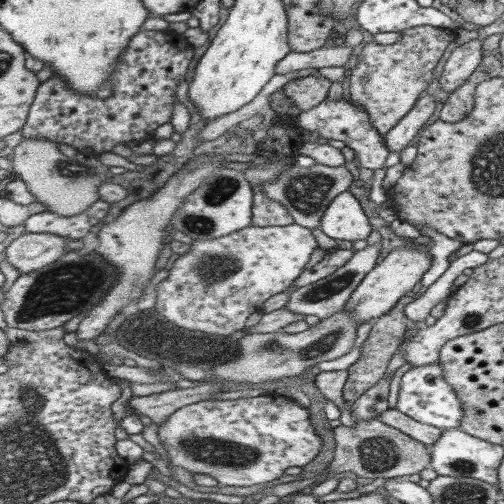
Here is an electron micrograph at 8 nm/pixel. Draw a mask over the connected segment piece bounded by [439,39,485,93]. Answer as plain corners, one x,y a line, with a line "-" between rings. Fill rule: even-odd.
474,39
452,51
439,79
442,91
453,93
478,69
485,54
482,42
482,39

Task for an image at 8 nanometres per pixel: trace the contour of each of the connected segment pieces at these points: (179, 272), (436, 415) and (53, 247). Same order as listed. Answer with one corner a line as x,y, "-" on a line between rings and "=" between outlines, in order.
296,223
283,227
252,225
222,238
196,240
190,252
174,262
170,276
157,284
154,308
186,330
229,336
244,329
246,320
253,312
260,312
270,296
292,285
316,248
312,229
=
438,360
432,364
411,367
400,380
396,409
422,424
443,430
458,429
464,416
464,407
456,391
452,390
452,385
446,381
444,369
=
25,233
6,247
6,258
20,274
28,274
58,260
67,244
66,238
56,234

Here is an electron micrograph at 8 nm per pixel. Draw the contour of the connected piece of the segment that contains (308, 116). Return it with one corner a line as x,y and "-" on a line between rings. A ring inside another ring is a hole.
326,98
315,108
306,110
296,118
299,128
306,129
310,132
318,131
320,137
328,140
338,140
346,143
346,147
352,148
356,152
361,166
371,171
384,168
389,150
384,146
379,133
372,127
369,122
368,114
356,107
352,102
346,102
343,98
336,101

